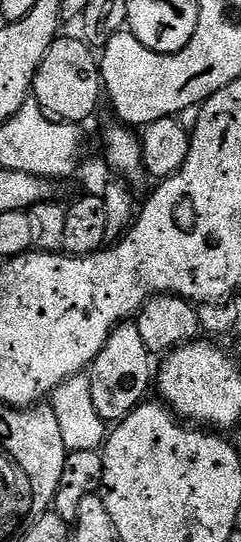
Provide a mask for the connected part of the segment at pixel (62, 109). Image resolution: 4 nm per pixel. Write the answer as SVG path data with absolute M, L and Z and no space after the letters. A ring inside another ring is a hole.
M56 37L55 43L45 52L45 60L35 73L31 85L34 101L46 114L56 120L83 124L83 121L99 106L104 93L101 62L96 51L83 41L82 37Z

